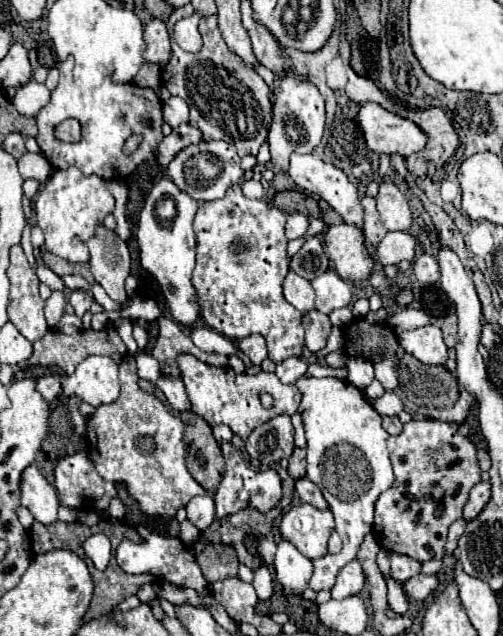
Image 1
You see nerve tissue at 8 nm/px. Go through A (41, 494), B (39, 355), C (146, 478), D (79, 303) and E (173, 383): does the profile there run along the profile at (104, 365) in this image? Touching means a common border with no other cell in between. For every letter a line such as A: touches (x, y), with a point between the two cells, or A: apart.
A: apart
B: touches (84, 359)
C: touches (119, 388)
D: apart
E: apart

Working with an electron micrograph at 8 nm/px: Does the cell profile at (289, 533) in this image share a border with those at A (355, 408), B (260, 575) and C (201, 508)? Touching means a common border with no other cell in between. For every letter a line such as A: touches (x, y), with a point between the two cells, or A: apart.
A: touches (333, 517)
B: apart
C: apart

